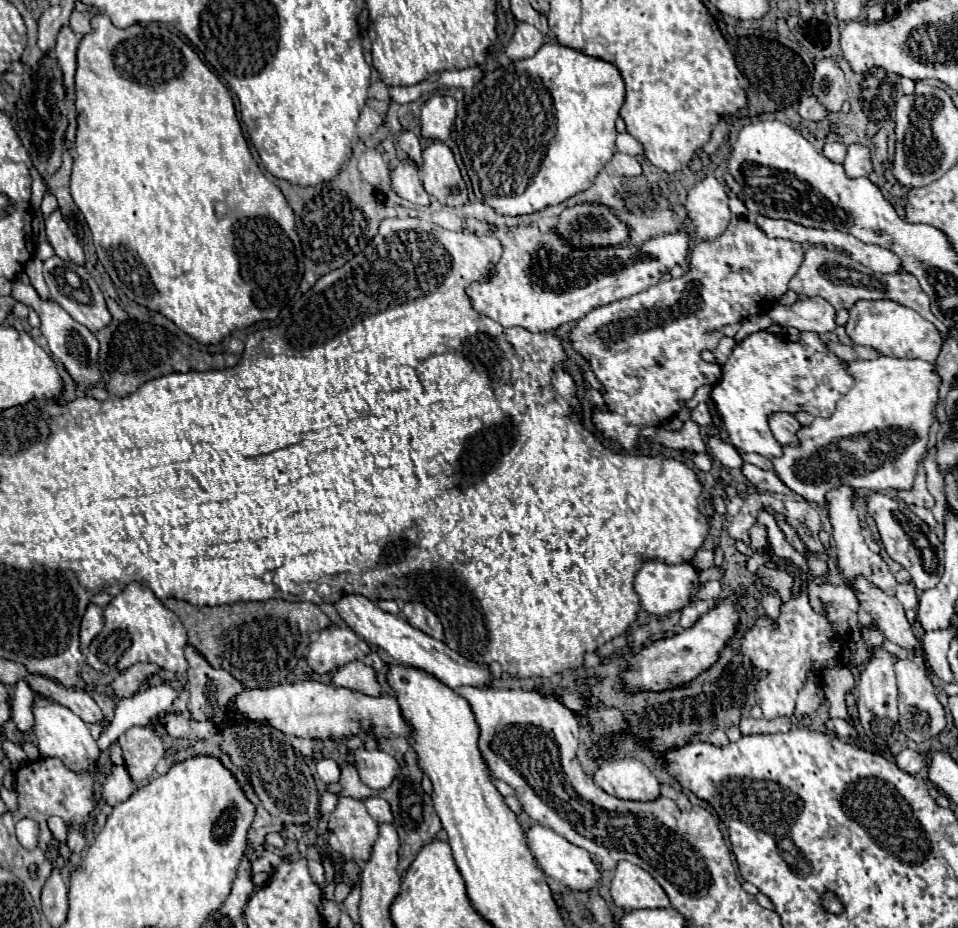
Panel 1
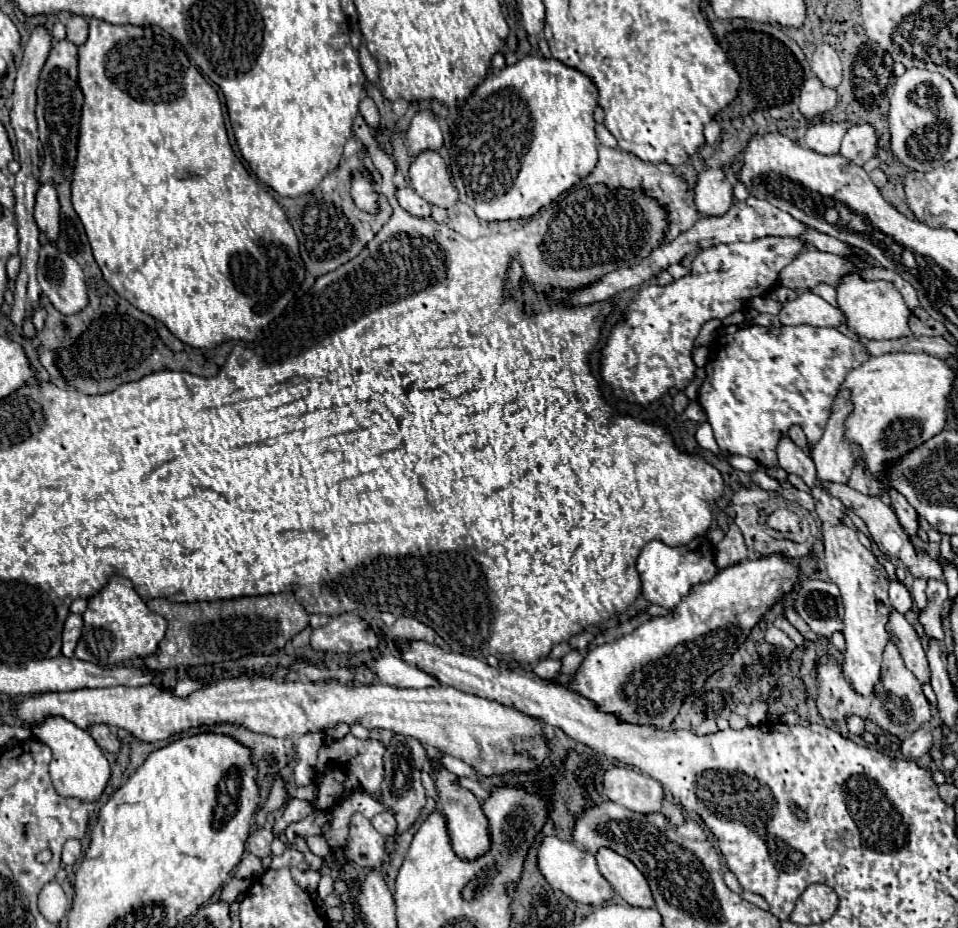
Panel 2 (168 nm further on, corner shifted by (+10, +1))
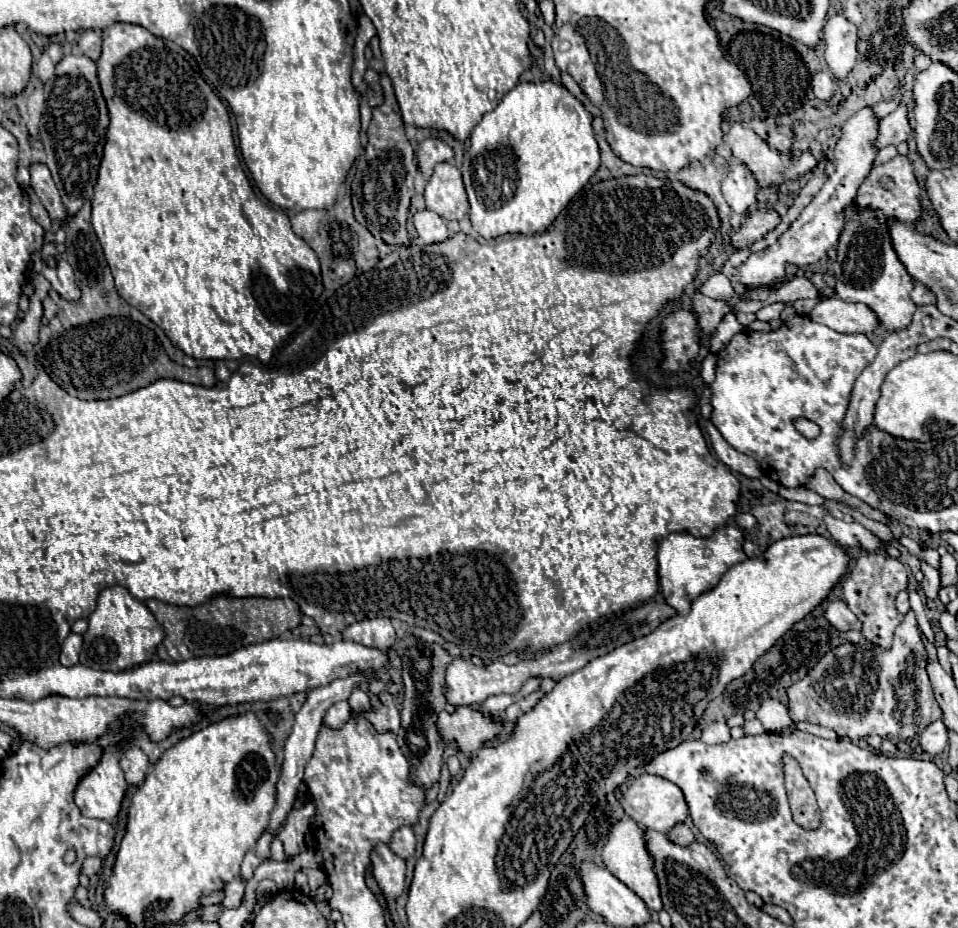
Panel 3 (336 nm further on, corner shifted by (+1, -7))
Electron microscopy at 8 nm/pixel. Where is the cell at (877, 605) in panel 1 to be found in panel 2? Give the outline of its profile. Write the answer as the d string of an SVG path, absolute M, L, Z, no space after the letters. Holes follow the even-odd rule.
M893 609L889 615L889 621L887 621L887 633L889 633L889 639L899 647L899 653L903 655L905 665L913 671L913 675L921 683L927 683L929 681L929 665L925 659L925 651L923 651L923 645L917 637L913 625L909 625L905 615L901 615Z

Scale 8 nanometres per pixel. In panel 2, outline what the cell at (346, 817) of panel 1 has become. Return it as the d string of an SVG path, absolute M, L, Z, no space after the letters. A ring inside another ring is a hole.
M353 813L343 853L347 861L363 869L379 869L387 857L385 839L375 831L367 817L363 817L361 813Z

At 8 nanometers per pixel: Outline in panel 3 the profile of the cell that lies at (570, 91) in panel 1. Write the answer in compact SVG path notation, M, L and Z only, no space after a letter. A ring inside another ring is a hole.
M518 83L508 91L496 109L486 113L470 135L462 175L470 201L472 227L484 237L494 239L506 233L544 231L568 201L588 183L600 165L600 149L594 139L592 115L560 83Z

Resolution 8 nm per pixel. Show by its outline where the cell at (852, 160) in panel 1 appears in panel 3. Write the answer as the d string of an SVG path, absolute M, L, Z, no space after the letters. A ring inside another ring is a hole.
M900 105L894 113L890 113L888 117L882 119L878 139L876 139L876 147L882 149L886 145L898 145L898 143L908 139L908 133L910 133L908 109L906 109L906 105Z

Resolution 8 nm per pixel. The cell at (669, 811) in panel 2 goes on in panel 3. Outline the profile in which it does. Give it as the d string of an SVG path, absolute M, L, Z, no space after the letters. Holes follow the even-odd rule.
M680 823L680 825L676 825L672 831L668 831L668 835L666 835L672 843L676 843L676 845L682 845L682 847L686 847L686 845L690 845L692 841L694 841L694 835L692 835L692 831L684 825L684 823Z

